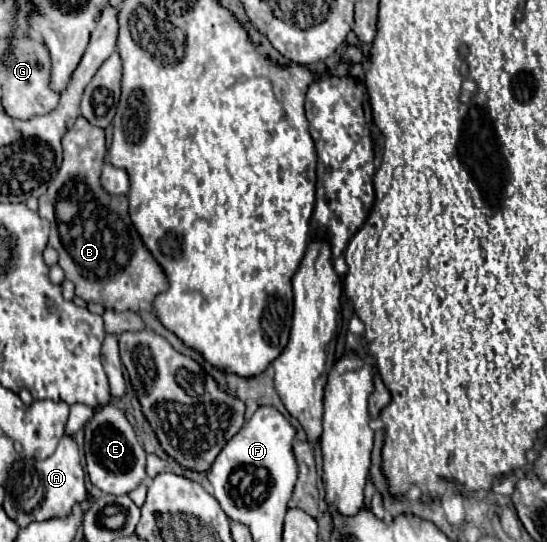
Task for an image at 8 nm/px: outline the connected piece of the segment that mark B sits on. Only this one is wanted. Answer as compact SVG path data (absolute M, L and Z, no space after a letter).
M78 117L76 123L64 133L62 139L64 161L56 175L56 179L48 185L48 191L38 199L38 215L50 223L50 239L52 245L60 253L58 265L64 269L66 279L76 285L76 295L84 301L100 303L112 311L140 311L140 303L150 303L154 297L168 289L168 277L154 255L146 249L140 233L130 221L128 215L128 197L126 195L110 195L100 185L100 171L106 157L106 139L104 129L90 125L84 117Z

